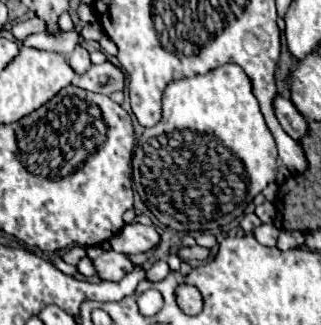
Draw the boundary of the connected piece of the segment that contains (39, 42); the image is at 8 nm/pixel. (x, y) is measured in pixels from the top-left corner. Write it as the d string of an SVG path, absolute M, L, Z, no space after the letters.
M63 31L57 35L47 35L47 33L35 33L29 35L23 45L41 49L41 51L57 51L63 55L69 55L77 45L79 45L79 33L77 31Z

